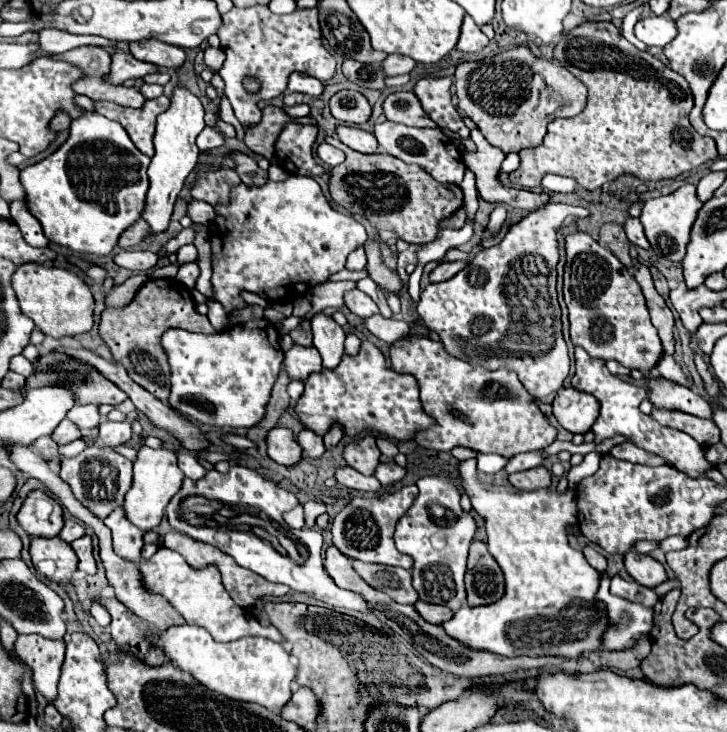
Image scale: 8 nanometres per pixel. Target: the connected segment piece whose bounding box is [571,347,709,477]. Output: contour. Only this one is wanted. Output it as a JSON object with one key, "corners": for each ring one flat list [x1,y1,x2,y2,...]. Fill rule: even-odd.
{"corners":[[575,347,575,375,571,379,571,385,579,391,595,395,601,405,601,413,591,429,595,433,595,443,599,443,607,437,613,437,617,433,627,435,635,445,643,447,645,451,661,455,663,459,673,463,679,471,693,475,693,477,703,477,703,471,709,467,709,463,703,455,705,447,695,443,695,439,691,439,687,433,671,429,671,427,663,427,655,419,643,415,639,411,639,405,645,399,645,389,639,385,627,383,627,381,621,381,619,377,609,373,609,369,605,367,605,361,589,357,583,347]]}

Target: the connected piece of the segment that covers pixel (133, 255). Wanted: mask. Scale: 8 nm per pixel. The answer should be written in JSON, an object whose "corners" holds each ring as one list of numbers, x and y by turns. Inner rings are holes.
{"corners":[[121,251,119,255,115,255,113,259,119,267,125,267,125,269,131,269,131,271,149,271,157,265,159,257,157,253,151,253,151,251]]}

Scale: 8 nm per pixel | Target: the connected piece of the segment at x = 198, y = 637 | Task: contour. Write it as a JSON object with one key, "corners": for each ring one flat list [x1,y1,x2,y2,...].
{"corners":[[197,625,173,627,167,633,159,633,159,637,163,639,163,651,167,659,181,671,189,671,211,691,219,691,229,699,259,703,267,709,281,709,291,699,295,665,291,661,289,649,283,643,263,637,243,637,231,643,217,643,207,629]]}

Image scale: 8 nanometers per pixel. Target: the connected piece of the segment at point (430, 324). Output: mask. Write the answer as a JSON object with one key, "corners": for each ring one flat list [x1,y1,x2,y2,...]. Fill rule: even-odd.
{"corners":[[555,203,553,209,545,205,529,213,505,233,499,245,481,249,453,279,429,283,421,291,421,299,417,303,417,313,425,321,427,329,439,333,447,353,491,371,499,367,515,371,519,381,535,399,557,393,569,375,569,355,561,335,561,309,555,291,555,267,559,261,555,231,565,219,561,209,563,207]]}

